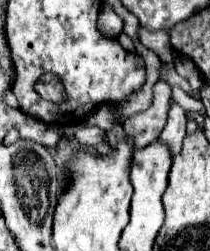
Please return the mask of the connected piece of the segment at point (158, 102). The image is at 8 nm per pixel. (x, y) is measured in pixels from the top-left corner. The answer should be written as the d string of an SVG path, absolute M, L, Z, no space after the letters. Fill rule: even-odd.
M158 81L154 85L152 105L142 113L132 115L124 123L124 133L134 141L136 149L144 149L146 145L150 145L158 139L160 131L164 129L164 125L168 121L170 105L172 105L172 89L168 83Z

